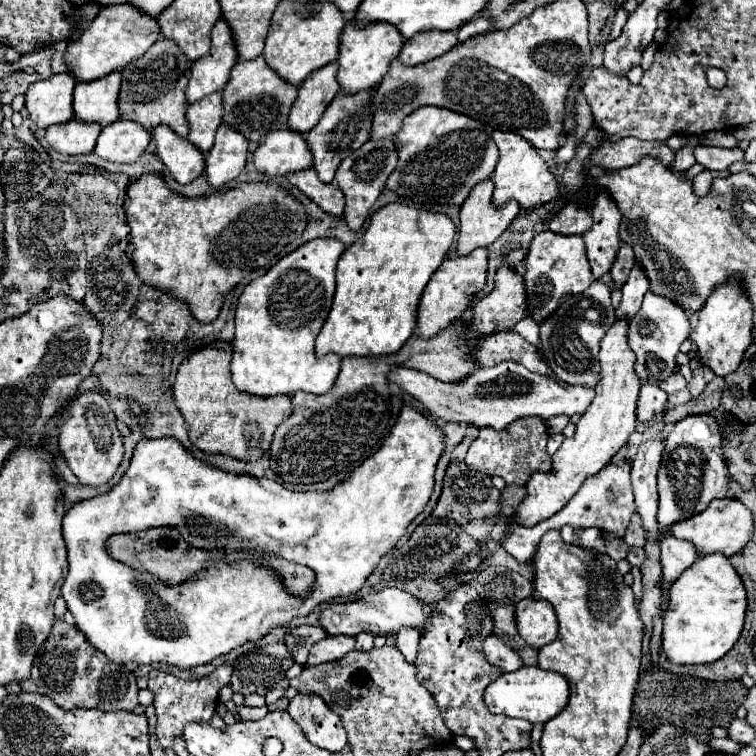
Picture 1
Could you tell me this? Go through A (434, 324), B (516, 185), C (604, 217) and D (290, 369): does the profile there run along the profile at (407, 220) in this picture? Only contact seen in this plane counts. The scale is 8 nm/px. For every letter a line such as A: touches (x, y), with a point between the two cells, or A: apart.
A: touches (422, 292)
B: apart
C: apart
D: touches (327, 314)

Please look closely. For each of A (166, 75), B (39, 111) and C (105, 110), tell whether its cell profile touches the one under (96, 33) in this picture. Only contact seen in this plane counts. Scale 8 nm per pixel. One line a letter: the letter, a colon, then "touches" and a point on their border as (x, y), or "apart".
A: touches (139, 56)
B: touches (71, 75)
C: touches (97, 78)

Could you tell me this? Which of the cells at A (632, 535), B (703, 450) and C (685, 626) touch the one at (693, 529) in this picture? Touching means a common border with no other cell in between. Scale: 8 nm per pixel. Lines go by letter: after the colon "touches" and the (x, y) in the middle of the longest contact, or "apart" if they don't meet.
A: apart
B: touches (697, 512)
C: touches (714, 553)

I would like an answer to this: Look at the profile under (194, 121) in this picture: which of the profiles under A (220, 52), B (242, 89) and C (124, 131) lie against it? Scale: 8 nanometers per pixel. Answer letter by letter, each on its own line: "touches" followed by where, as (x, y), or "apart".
A: touches (204, 97)
B: touches (221, 107)
C: apart

